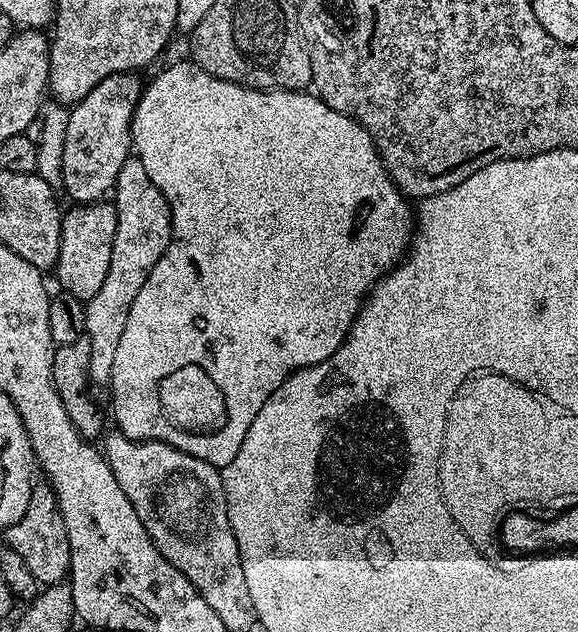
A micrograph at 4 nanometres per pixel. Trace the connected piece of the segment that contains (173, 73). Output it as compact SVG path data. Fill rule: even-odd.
M193 61L187 63L174 63L167 71L162 71L151 83L145 84L140 101L136 105L134 120L130 126L130 137L132 140L132 151L137 159L144 165L144 173L148 173L150 183L160 189L162 196L166 198L170 205L170 240L168 249L164 249L164 257L152 265L152 273L148 273L148 281L144 281L144 286L140 288L140 293L136 293L136 301L132 301L132 309L128 312L128 321L124 324L124 333L120 336L120 342L116 349L116 357L112 360L112 377L108 384L110 399L114 402L114 419L117 430L130 439L140 439L143 441L153 441L155 443L167 443L192 457L200 457L208 461L213 467L219 469L226 467L240 453L240 445L244 445L244 437L248 437L248 428L252 426L252 421L256 421L256 413L264 409L264 401L272 397L272 393L283 381L291 375L293 371L298 371L302 367L311 367L336 353L340 345L346 340L346 335L354 323L358 311L361 309L371 288L387 271L398 266L400 257L407 254L412 242L412 232L416 227L416 219L412 214L412 207L409 207L407 196L399 191L398 186L390 179L390 174L386 171L386 166L382 164L382 159L378 155L376 145L372 141L370 134L344 113L336 113L326 102L319 99L317 94L307 93L306 91L257 91L254 87L241 87L238 83L229 83L223 79L215 79L209 75L203 67L199 67Z

